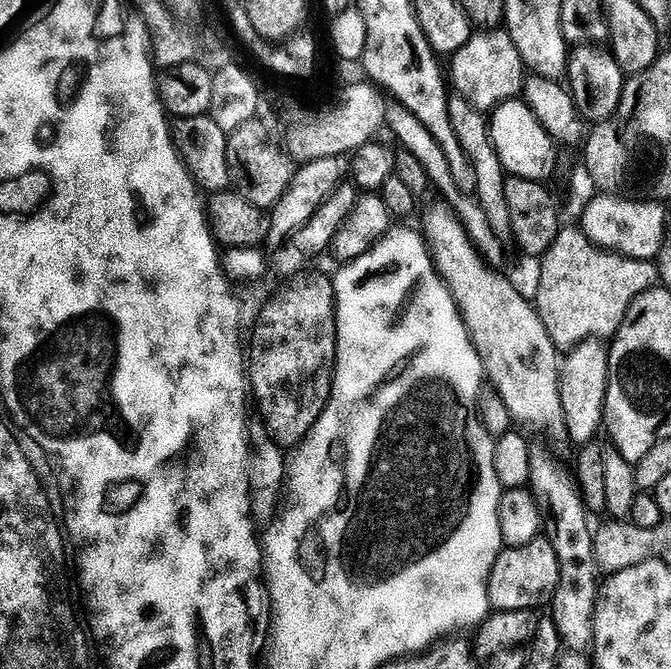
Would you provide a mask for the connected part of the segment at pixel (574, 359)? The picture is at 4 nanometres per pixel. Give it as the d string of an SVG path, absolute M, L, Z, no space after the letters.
M599 339L584 340L567 353L560 373L560 397L564 411L564 426L576 446L597 439L604 422L604 403L608 389L608 348Z

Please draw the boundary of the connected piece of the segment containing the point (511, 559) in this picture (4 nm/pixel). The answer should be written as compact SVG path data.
M541 538L526 546L517 548L505 547L494 562L494 570L488 579L488 602L495 611L513 612L514 610L540 610L540 607L551 605L560 586L560 562L555 552L553 541Z

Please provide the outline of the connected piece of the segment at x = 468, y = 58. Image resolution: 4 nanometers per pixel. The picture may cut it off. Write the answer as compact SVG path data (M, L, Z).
M507 30L477 31L468 39L466 46L451 57L450 63L452 76L456 79L455 87L485 114L508 100L517 99L525 91L526 65Z

